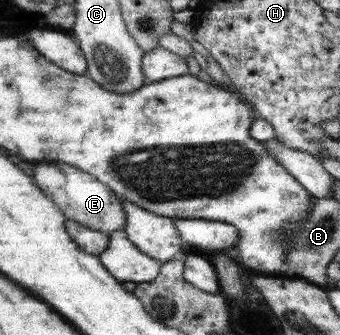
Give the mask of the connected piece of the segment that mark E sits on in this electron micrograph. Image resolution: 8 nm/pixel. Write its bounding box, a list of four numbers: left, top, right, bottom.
[34,162,127,234]

